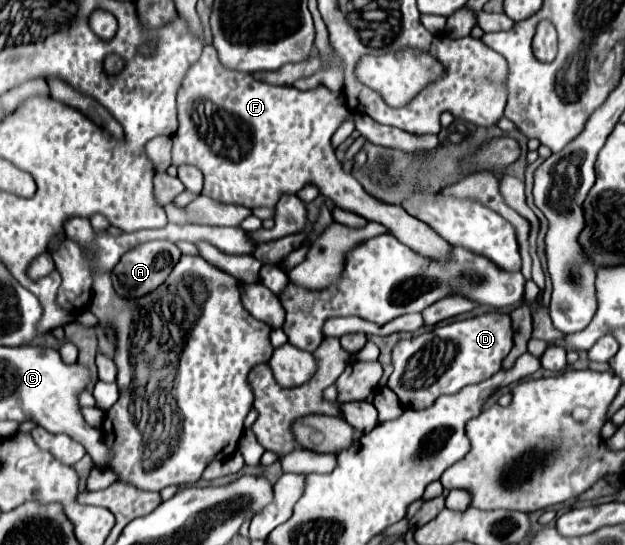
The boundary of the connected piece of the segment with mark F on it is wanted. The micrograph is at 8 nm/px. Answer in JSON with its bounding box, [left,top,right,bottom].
[172,45,452,263]

